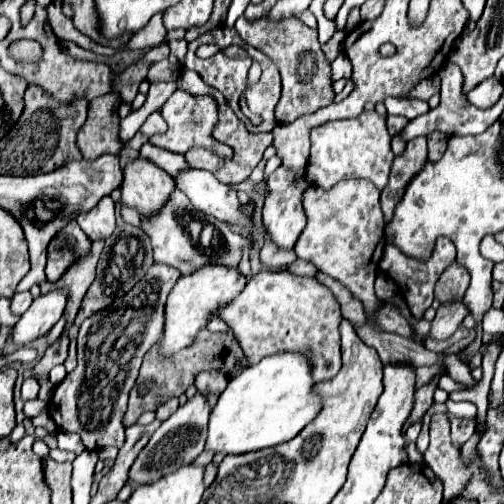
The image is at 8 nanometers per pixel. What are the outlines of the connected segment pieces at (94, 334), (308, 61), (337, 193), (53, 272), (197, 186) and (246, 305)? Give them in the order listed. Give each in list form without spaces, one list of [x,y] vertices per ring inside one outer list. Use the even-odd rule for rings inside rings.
[[[153,264],[147,276],[127,292],[123,308],[105,308],[81,324],[77,336],[77,368],[67,372],[63,382],[55,386],[49,400],[49,414],[61,432],[79,434],[87,450],[123,446],[125,428],[121,420],[127,410],[127,396],[145,354],[161,336],[163,304],[175,280],[179,280],[175,268]],[[109,398],[113,406],[109,406]]]
[[[243,16],[235,22],[235,30],[247,44],[263,50],[281,72],[283,94],[275,108],[275,118],[281,126],[287,126],[295,122],[295,118],[315,112],[317,108],[327,106],[335,100],[337,94],[333,92],[331,64],[329,64],[327,54],[321,48],[321,42],[317,40],[315,30],[311,30],[299,20],[283,20],[279,28],[271,28],[271,24],[267,24],[267,18],[251,24],[249,20],[243,20]]]
[[[343,180],[331,190],[311,186],[303,192],[303,208],[307,214],[307,228],[295,244],[295,254],[315,264],[319,272],[347,286],[349,292],[363,302],[371,328],[381,332],[377,312],[383,306],[383,300],[379,300],[373,292],[377,266],[385,248],[385,220],[379,204],[379,190],[367,180]]]
[[[75,220],[67,222],[67,226],[53,236],[47,248],[47,280],[55,282],[67,272],[69,266],[73,266],[79,258],[87,256],[91,252],[91,240],[85,236],[85,232],[79,228]]]
[[[185,168],[181,170],[177,176],[175,176],[175,182],[179,186],[179,190],[183,190],[191,204],[201,210],[201,212],[207,212],[211,216],[215,216],[217,220],[225,220],[229,222],[235,232],[247,232],[249,238],[251,238],[251,244],[253,244],[253,220],[245,218],[241,212],[239,212],[239,200],[237,200],[237,192],[215,180],[215,176],[211,172],[205,172],[205,170],[199,170],[199,168]]]
[[[261,270],[259,274],[251,276],[243,292],[225,308],[217,312],[227,326],[233,328],[239,344],[243,346],[245,356],[249,358],[249,364],[257,364],[261,358],[269,354],[279,352],[305,352],[309,364],[311,364],[311,376],[313,382],[325,382],[331,380],[341,370],[341,336],[339,336],[339,320],[341,320],[341,308],[331,290],[327,290],[323,284],[319,284],[311,276],[297,276],[287,270]]]

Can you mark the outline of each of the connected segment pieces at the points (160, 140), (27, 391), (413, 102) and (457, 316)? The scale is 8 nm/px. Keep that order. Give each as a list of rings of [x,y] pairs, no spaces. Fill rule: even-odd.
[[[175,90],[171,94],[171,98],[163,104],[163,118],[167,122],[167,132],[165,134],[159,134],[159,136],[151,136],[149,142],[153,146],[159,146],[159,148],[165,148],[165,150],[171,150],[171,152],[177,152],[177,154],[185,154],[189,148],[193,146],[201,146],[201,148],[207,148],[211,152],[215,152],[217,156],[223,156],[225,160],[231,160],[233,158],[233,150],[215,140],[213,138],[213,128],[217,124],[217,100],[215,96],[211,94],[203,94],[203,96],[195,96],[195,94],[189,94],[189,92],[183,92],[183,90]]]
[[[25,378],[23,386],[21,386],[21,398],[23,398],[23,402],[35,400],[37,394],[39,394],[39,384],[37,384],[37,380],[35,380],[35,378]]]
[[[386,98],[384,105],[389,115],[405,116],[410,121],[430,110],[426,101],[419,99]]]
[[[451,302],[451,304],[441,304],[433,322],[431,322],[431,332],[429,338],[435,340],[447,340],[449,336],[453,336],[453,332],[459,328],[463,316],[467,316],[467,308],[463,306],[463,302]]]

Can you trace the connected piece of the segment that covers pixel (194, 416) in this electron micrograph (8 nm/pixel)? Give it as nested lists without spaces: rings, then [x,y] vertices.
[[[195,394],[191,400],[187,400],[187,404],[179,406],[177,412],[173,412],[159,428],[157,432],[151,436],[151,440],[147,442],[147,446],[139,452],[139,456],[135,458],[131,470],[129,470],[129,482],[135,486],[141,484],[153,484],[157,480],[161,480],[163,476],[179,470],[185,464],[191,464],[205,446],[205,438],[207,438],[207,420],[209,420],[209,404],[205,400],[203,394]]]

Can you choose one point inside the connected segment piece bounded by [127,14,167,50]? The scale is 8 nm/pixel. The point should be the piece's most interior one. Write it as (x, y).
(154, 33)

